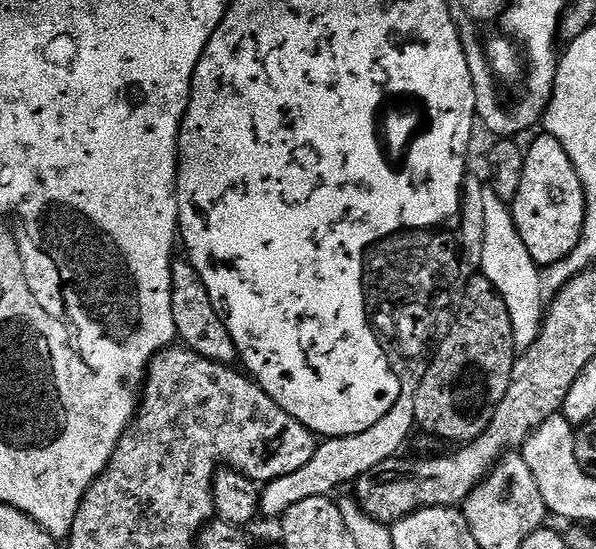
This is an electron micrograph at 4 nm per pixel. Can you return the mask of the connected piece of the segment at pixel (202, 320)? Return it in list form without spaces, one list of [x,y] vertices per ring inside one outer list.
[[[185,258],[173,261],[171,312],[175,314],[177,334],[184,347],[199,353],[203,358],[215,361],[216,364],[232,365],[238,359],[237,347],[225,325],[225,316],[211,302],[211,294],[207,294],[207,286],[203,286],[203,278],[199,278],[195,266]]]

